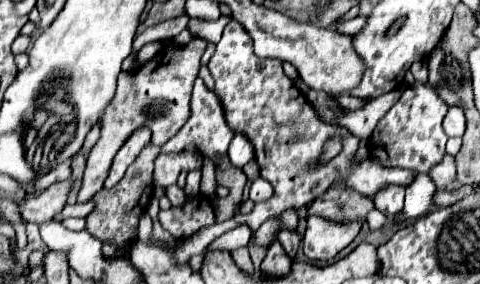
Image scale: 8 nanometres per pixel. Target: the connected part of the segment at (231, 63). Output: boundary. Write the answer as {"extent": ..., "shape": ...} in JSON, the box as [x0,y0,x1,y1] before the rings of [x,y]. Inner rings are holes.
{"extent":[164,18,418,264],"shape":[[[234,18],[224,28],[222,40],[216,44],[216,52],[208,64],[208,70],[216,82],[216,94],[224,102],[224,112],[226,112],[226,120],[228,120],[230,128],[244,134],[254,144],[256,162],[260,164],[260,176],[272,184],[274,194],[266,202],[256,202],[250,214],[236,214],[232,220],[226,220],[222,224],[204,226],[200,232],[196,232],[188,240],[184,240],[178,248],[174,248],[174,250],[164,248],[180,264],[188,262],[190,256],[194,256],[194,254],[204,254],[204,248],[214,238],[222,236],[224,232],[228,232],[232,228],[246,224],[254,232],[270,216],[276,216],[278,212],[282,212],[282,208],[300,208],[300,206],[310,204],[322,192],[326,192],[326,188],[330,188],[330,184],[336,178],[344,178],[346,184],[350,184],[350,188],[354,188],[370,198],[376,196],[386,186],[396,184],[396,186],[406,188],[414,182],[418,172],[400,170],[400,168],[378,168],[376,160],[370,160],[370,158],[366,158],[362,164],[354,166],[350,156],[354,156],[354,152],[358,148],[358,138],[352,136],[346,128],[324,124],[316,116],[312,104],[302,96],[302,92],[294,86],[294,82],[284,74],[280,60],[270,60],[270,58],[262,60],[262,58],[254,56],[250,34]],[[336,134],[340,134],[344,138],[342,152],[330,164],[320,166],[320,168],[312,168],[320,160],[322,144],[330,136],[336,136]]]}

